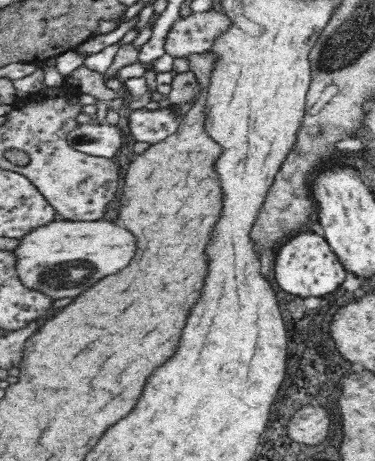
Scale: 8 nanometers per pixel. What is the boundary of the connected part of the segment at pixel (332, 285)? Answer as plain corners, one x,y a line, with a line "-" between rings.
297,232
276,250
275,279
283,291
294,296
323,297
345,281
346,269
328,241
316,232

